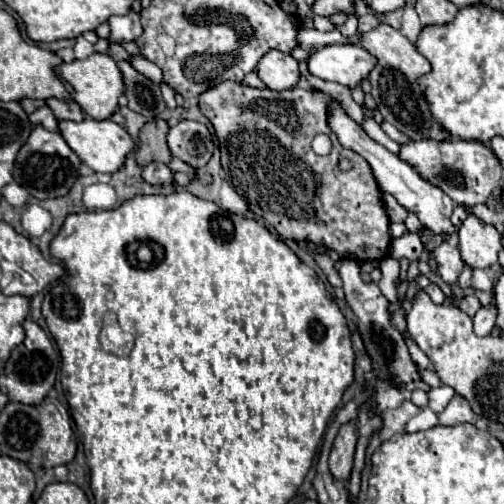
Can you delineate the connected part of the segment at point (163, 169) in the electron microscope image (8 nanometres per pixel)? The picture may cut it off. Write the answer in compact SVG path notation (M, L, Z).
M150 162L142 168L142 178L148 182L148 184L168 184L172 182L172 170L166 166L166 164L160 164L160 162Z

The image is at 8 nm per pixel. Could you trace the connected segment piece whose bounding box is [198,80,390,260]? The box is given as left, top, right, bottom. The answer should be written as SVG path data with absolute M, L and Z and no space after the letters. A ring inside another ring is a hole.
M220 82L198 96L200 112L212 122L222 154L222 168L226 172L228 184L246 198L250 212L266 220L282 238L296 242L312 242L316 246L326 246L336 250L342 258L354 260L384 260L388 256L390 236L388 236L388 214L382 204L380 188L368 162L354 150L344 148L336 134L330 130L326 118L330 108L330 96L318 90L270 90L270 88L250 88L238 82ZM316 134L328 134L332 140L332 152L328 156L318 156L310 148ZM348 156L354 162L350 172L338 170L338 160Z

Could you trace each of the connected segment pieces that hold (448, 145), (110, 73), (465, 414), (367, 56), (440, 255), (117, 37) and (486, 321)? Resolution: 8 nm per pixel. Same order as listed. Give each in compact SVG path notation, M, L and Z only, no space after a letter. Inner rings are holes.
M408 140L406 144L400 144L398 158L410 164L420 178L446 192L456 204L468 210L486 204L502 176L502 166L496 154L478 140Z
M92 54L84 60L74 60L60 66L60 78L70 84L72 98L78 102L82 112L94 120L106 120L118 106L118 98L124 94L122 74L116 62L108 54Z
M454 396L450 404L444 408L444 412L438 414L440 424L444 426L456 426L464 422L474 422L474 412L470 410L470 404L462 396Z
M332 44L318 48L308 60L308 72L316 78L354 88L368 78L374 56L356 44Z
M442 242L440 246L434 248L432 258L434 258L436 264L438 264L438 274L440 274L440 278L442 278L446 284L456 284L456 280L458 280L462 268L464 268L464 262L462 262L462 258L460 258L460 252L458 252L456 242Z
M130 10L124 16L110 16L108 18L110 24L110 40L112 42L120 42L120 40L136 40L142 34L142 26L140 26L140 16Z
M480 308L474 316L474 332L478 336L488 336L492 332L492 328L496 326L496 316L492 310L488 308Z

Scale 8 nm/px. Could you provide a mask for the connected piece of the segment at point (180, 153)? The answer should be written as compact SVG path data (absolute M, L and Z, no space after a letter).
M180 120L168 132L168 146L172 156L180 158L192 168L202 168L212 156L214 144L208 128L194 120Z

